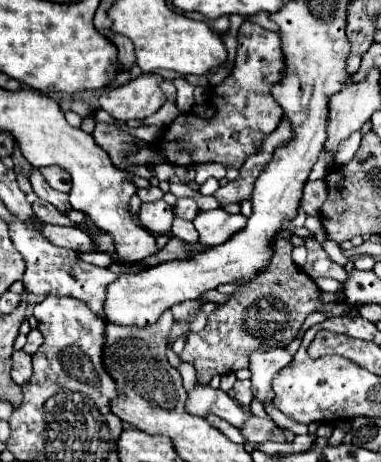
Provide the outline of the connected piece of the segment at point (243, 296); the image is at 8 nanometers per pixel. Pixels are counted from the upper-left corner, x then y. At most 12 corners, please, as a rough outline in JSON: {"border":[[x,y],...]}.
{"border":[[279,238],[269,266],[191,332],[179,358],[199,384],[287,346],[321,304]]}

